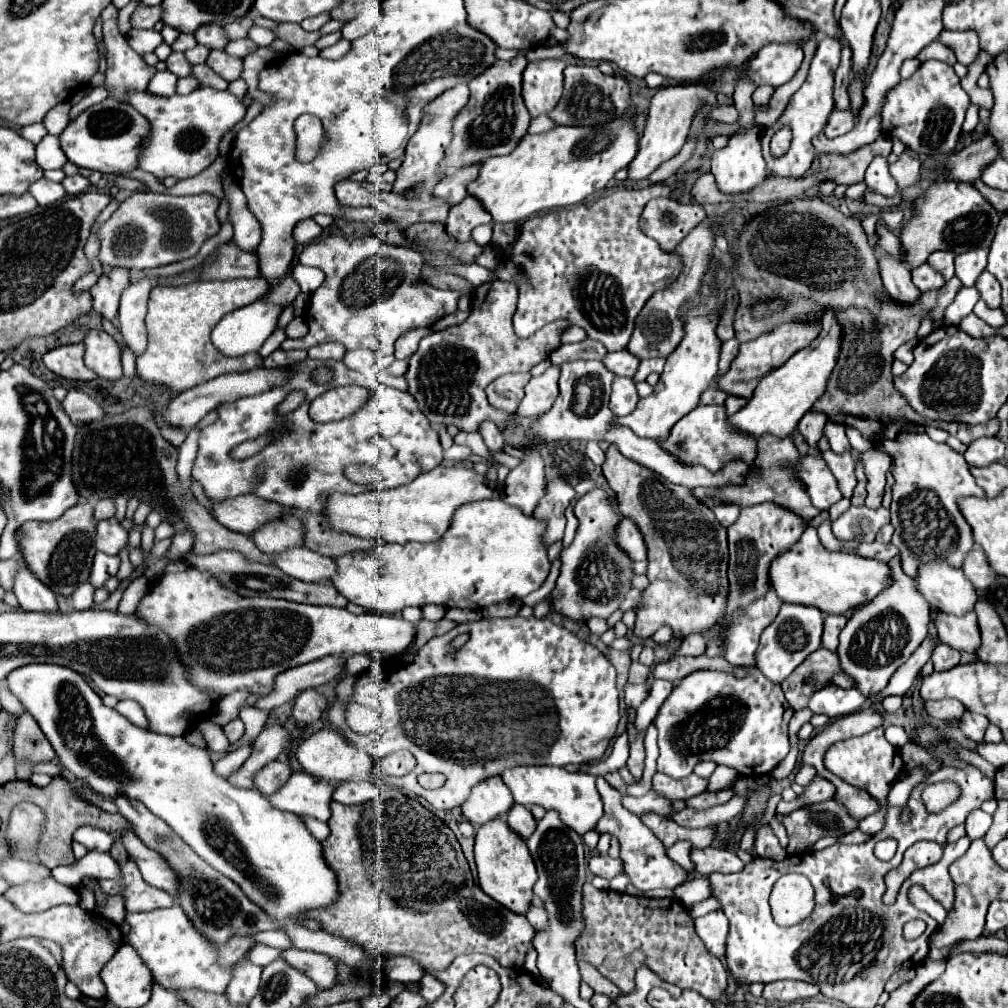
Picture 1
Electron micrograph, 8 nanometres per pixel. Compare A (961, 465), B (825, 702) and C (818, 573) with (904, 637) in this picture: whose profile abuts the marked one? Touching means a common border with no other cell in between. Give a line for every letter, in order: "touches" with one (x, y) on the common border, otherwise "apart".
A: touches (903, 570)
B: touches (859, 691)
C: touches (880, 591)

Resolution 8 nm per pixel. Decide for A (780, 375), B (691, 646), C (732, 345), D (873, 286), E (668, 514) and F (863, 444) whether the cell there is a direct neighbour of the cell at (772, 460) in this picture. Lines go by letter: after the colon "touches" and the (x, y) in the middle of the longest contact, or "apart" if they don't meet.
A: touches (774, 434)
B: apart
C: apart
D: apart
E: touches (699, 501)
F: apart

